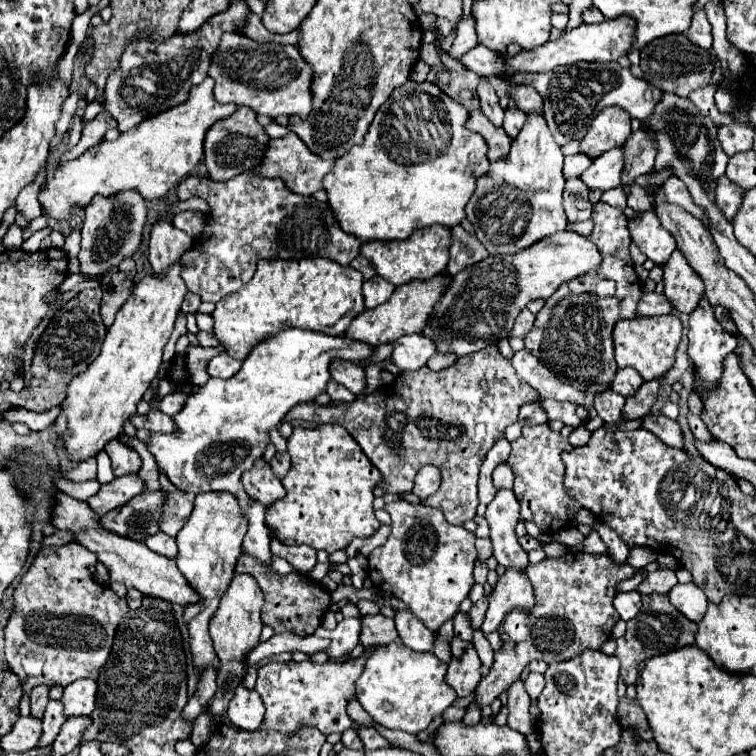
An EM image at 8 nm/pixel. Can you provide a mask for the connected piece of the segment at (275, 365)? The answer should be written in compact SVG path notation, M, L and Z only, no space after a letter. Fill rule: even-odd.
M288 329L280 331L276 337L270 337L264 343L258 343L254 351L244 359L240 373L230 379L208 379L206 385L202 385L196 393L186 397L184 407L172 415L172 421L176 425L174 433L150 433L150 441L146 443L148 451L154 455L160 473L168 477L168 481L184 493L208 493L208 491L230 491L238 497L242 511L248 515L248 533L242 541L243 552L252 555L264 564L271 565L272 552L270 549L270 535L268 527L264 523L264 505L258 501L252 501L240 483L240 477L246 469L254 465L258 457L262 457L266 445L270 443L268 429L278 427L284 419L284 415L302 401L316 399L330 381L330 361L332 359L346 359L360 363L372 355L372 347L360 341L344 339L344 337L332 337L324 333L314 331L302 331L302 329Z

